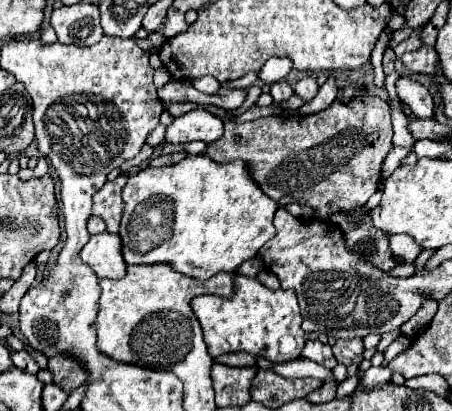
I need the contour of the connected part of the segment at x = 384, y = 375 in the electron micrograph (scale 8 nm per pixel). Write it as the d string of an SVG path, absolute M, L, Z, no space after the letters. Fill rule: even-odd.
M380 365L380 367L370 367L366 373L364 373L364 387L380 387L384 383L388 383L392 377L392 371L386 367L386 365Z

